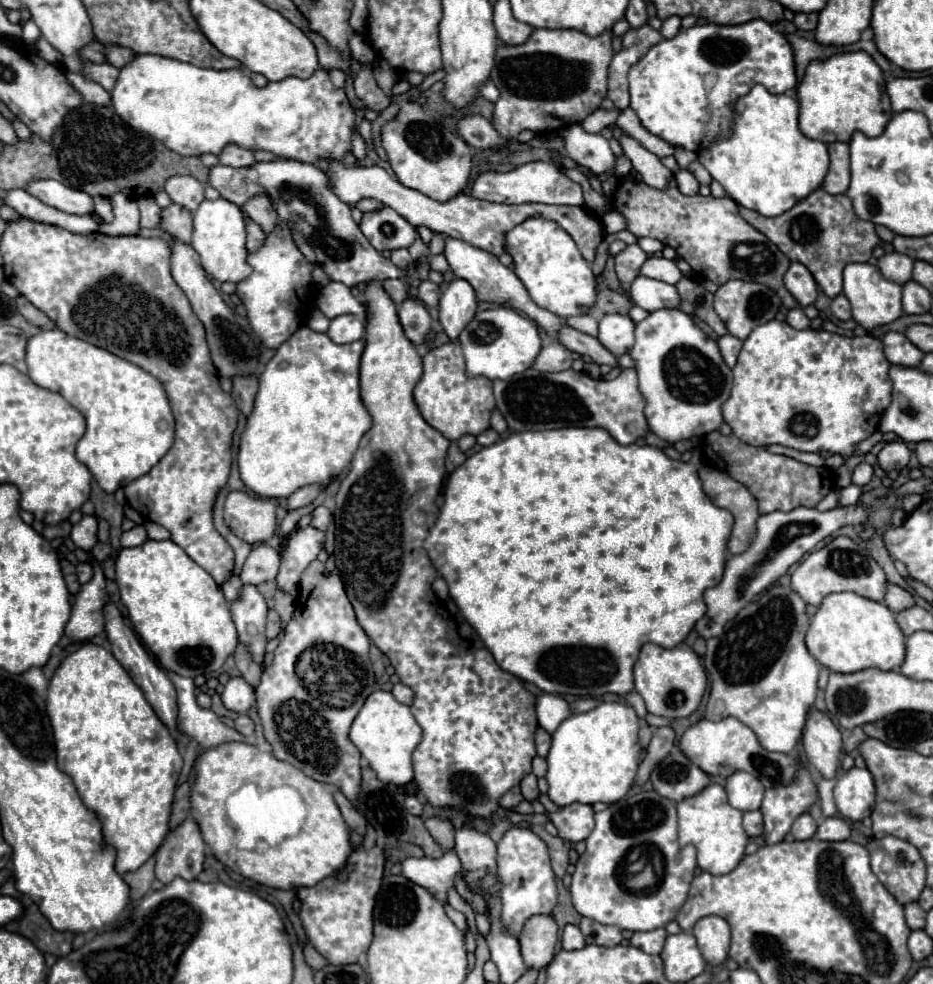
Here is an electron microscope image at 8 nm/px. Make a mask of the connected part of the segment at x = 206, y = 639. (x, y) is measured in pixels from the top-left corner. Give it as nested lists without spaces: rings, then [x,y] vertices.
[[[147,539],[143,545],[121,549],[115,581],[135,631],[165,671],[191,679],[215,673],[235,651],[237,631],[221,587],[171,539]]]

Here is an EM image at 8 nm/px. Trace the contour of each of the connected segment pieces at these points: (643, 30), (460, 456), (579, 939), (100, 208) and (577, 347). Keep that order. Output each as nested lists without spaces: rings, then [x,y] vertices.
[[[641,25],[637,29],[629,29],[623,35],[623,47],[619,53],[613,55],[609,65],[609,93],[607,97],[615,103],[619,111],[629,107],[629,85],[627,73],[629,69],[663,37],[649,25]]]
[[[451,441],[449,453],[447,453],[447,471],[451,473],[455,467],[459,467],[459,463],[463,463],[463,459],[465,459],[465,453],[459,449],[457,441]]]
[[[567,925],[563,929],[563,937],[561,937],[561,945],[563,949],[583,949],[585,947],[585,937],[579,931],[577,925]]]
[[[93,197],[93,203],[95,203],[95,213],[105,221],[105,223],[109,223],[111,219],[113,219],[113,213],[109,211],[109,207],[107,207],[107,199],[105,197]]]
[[[563,327],[561,329],[559,343],[563,343],[569,351],[575,351],[579,355],[589,355],[597,365],[617,367],[617,357],[613,353],[609,353],[595,337],[579,333],[573,327]]]

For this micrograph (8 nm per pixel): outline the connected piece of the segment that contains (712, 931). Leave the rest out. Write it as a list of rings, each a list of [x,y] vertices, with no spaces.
[[[717,915],[703,917],[693,927],[693,935],[707,963],[721,965],[727,959],[729,943],[731,943],[731,929],[723,917],[717,917]]]

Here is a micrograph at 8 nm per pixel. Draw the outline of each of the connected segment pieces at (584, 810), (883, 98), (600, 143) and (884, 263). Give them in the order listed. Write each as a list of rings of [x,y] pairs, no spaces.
[[[571,803],[557,813],[551,813],[549,819],[559,829],[559,837],[567,839],[571,843],[587,839],[587,835],[593,831],[593,807],[583,803]]]
[[[845,51],[825,61],[811,61],[803,81],[797,85],[801,133],[823,143],[849,141],[853,131],[861,131],[867,137],[881,135],[887,119],[893,115],[883,83],[879,65],[865,51]]]
[[[571,125],[563,129],[563,139],[567,157],[579,165],[589,167],[595,175],[613,169],[615,155],[603,135],[591,135],[581,125]]]
[[[885,253],[883,257],[877,259],[877,267],[881,271],[881,275],[889,281],[895,281],[899,285],[907,283],[911,279],[913,273],[913,259],[903,255],[903,253]]]

